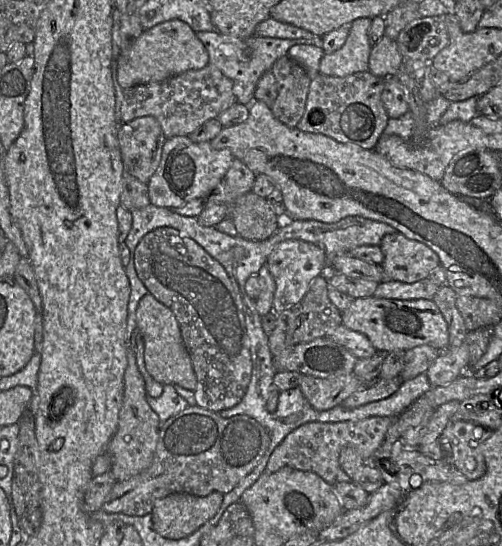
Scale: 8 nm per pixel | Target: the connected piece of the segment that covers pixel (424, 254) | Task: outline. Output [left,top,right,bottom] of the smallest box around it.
[379,232,441,283]

